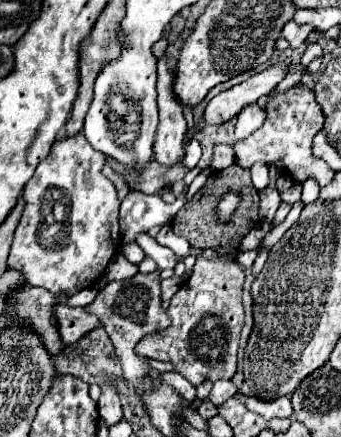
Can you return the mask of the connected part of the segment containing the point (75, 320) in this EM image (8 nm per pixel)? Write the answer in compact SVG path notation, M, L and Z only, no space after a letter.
M58 305L54 309L60 325L60 337L66 345L76 343L80 337L86 335L86 331L92 331L92 327L100 327L100 321L96 315L84 311L82 307L68 307L68 305Z

